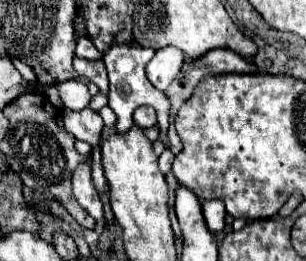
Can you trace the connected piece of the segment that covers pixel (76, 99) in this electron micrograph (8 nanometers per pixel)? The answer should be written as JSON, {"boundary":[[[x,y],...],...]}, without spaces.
{"boundary":[[[63,81],[63,83],[57,83],[55,87],[57,87],[59,97],[67,109],[79,111],[79,109],[85,109],[91,101],[87,85],[81,81]]]}

